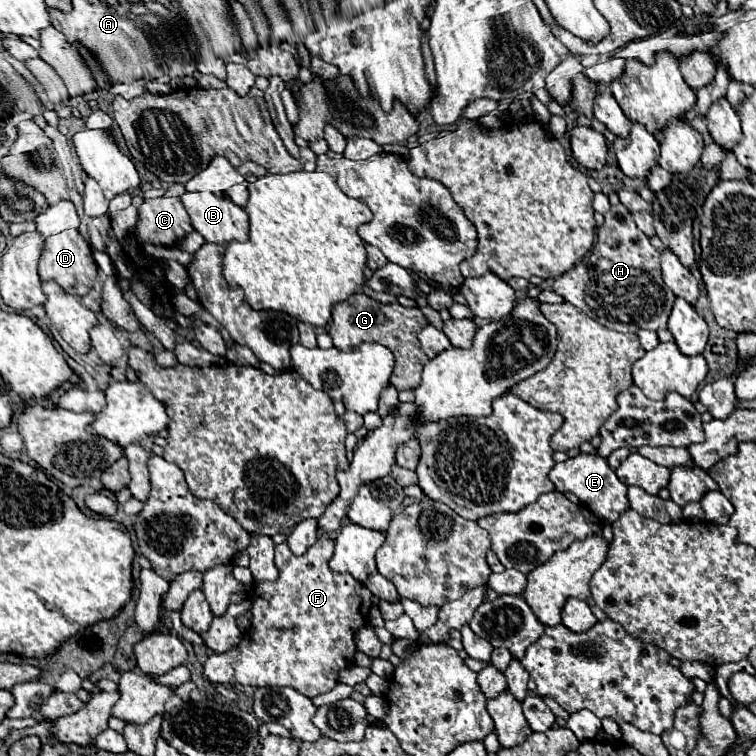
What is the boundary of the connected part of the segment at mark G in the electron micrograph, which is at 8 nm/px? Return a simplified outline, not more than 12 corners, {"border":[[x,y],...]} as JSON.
{"border":[[357,291],[335,305],[329,335],[341,351],[375,341],[395,355],[391,385],[419,387],[429,357],[419,307]]}

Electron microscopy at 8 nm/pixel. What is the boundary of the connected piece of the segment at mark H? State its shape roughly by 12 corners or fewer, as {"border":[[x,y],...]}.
{"border":[[621,203],[553,291],[619,333],[665,329],[659,251]]}

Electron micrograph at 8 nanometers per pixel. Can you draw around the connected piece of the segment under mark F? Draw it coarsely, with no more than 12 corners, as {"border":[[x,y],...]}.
{"border":[[335,543],[275,547],[251,633],[213,653],[223,685],[331,691],[353,665],[371,591]]}

